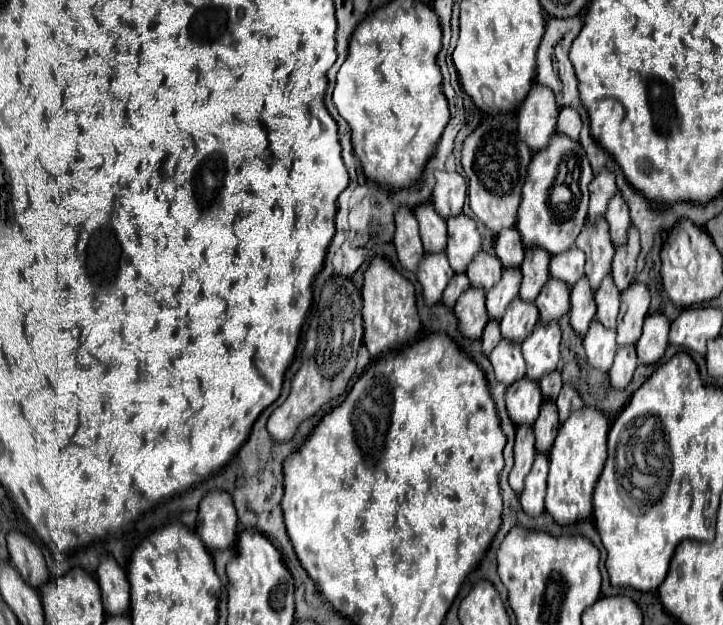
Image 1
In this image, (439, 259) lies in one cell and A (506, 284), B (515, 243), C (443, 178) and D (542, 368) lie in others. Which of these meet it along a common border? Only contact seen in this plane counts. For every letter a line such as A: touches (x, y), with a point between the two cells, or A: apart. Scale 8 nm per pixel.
A: apart
B: apart
C: apart
D: apart

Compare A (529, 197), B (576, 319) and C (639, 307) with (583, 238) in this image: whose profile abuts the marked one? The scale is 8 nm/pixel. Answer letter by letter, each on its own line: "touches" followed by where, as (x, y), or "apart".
A: touches (579, 232)
B: touches (589, 283)
C: apart

